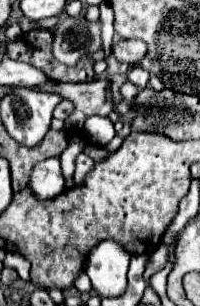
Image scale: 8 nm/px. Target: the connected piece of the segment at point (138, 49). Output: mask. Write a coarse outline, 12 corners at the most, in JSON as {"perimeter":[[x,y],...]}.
{"perimeter":[[119,39],[111,53],[133,65],[145,55],[139,39]]}

